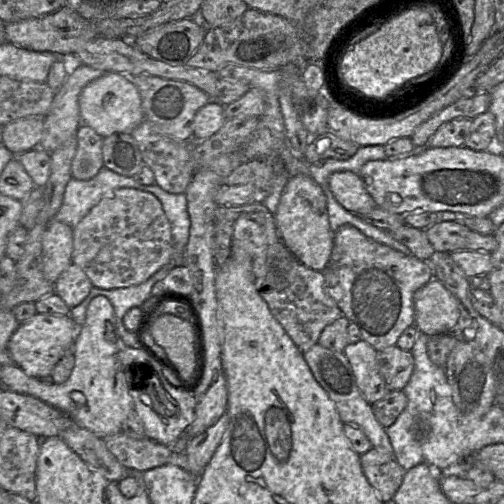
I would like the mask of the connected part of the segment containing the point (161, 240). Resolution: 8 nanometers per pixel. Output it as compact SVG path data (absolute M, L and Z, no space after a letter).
M118 188L104 197L73 229L72 263L78 265L97 288L109 290L141 284L173 259L170 223L160 201L151 193Z

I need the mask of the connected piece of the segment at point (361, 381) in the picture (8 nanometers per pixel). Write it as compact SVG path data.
M361 339L349 343L344 348L344 355L351 365L356 384L368 403L373 404L390 392L378 370L377 351L368 342Z

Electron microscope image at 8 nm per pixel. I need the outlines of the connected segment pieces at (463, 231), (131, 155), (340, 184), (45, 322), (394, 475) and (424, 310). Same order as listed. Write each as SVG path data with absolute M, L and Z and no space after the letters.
M457 221L437 222L426 228L425 234L436 252L493 252L497 248L493 234L480 234Z
M126 133L104 138L102 156L105 168L126 177L134 177L145 165L137 143Z
M351 171L335 172L329 177L329 189L337 202L346 210L364 215L377 204L365 188L363 179Z
M36 313L21 322L12 334L7 351L11 354L15 364L28 376L41 379L51 375L54 367L71 349L79 333L79 327L70 315L51 315Z
M375 447L360 455L363 473L380 499L390 501L399 489L405 470L394 456L381 452Z
M436 278L413 295L414 326L428 336L454 332L459 319L459 307L454 296Z

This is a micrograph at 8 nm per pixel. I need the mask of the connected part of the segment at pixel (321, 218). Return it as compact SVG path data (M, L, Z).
M308 175L290 177L274 217L279 235L290 252L306 267L323 271L331 256L334 233L330 229L327 199L320 185Z

